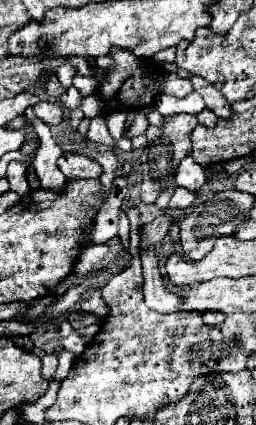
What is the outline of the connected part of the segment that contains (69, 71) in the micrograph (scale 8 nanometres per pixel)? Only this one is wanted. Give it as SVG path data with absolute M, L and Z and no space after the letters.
M64 62L60 67L58 67L58 70L56 71L56 75L60 84L65 88L68 88L72 85L72 79L76 73L76 68L68 62Z

